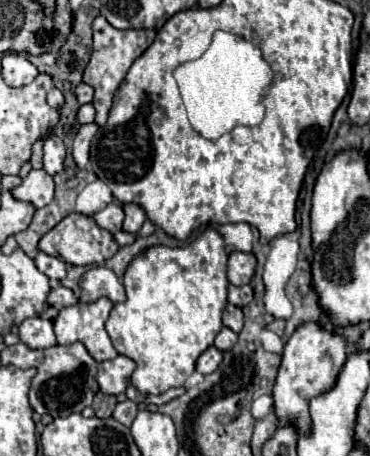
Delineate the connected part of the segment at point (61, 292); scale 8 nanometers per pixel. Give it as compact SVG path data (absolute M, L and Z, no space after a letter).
M58 287L58 289L52 289L50 295L48 295L48 303L56 309L64 309L64 307L70 307L70 305L76 305L78 299L74 297L74 293L68 289L68 287Z

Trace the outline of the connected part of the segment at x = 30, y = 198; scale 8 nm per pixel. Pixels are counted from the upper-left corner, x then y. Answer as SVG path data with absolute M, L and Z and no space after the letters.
M32 169L28 177L22 181L22 185L14 187L10 193L18 197L18 201L32 203L36 209L40 209L54 199L54 181L46 171Z

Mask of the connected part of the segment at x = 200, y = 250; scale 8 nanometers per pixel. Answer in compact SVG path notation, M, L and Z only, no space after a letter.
M206 229L196 241L192 241L192 243L186 245L186 247L176 247L176 249L162 247L162 245L150 247L150 249L146 249L146 251L142 253L142 257L136 257L136 259L130 263L130 267L128 267L128 271L126 271L126 275L124 275L126 301L114 305L114 309L110 311L110 317L108 317L108 321L106 321L106 331L108 331L108 335L110 335L110 339L112 339L114 347L116 347L116 351L118 351L120 355L130 357L130 359L136 363L136 369L134 369L134 373L132 373L130 383L132 383L140 393L144 393L144 395L160 395L160 393L164 393L164 391L168 391L168 389L172 389L172 387L182 387L184 381L194 373L194 369L196 369L196 359L200 357L200 353L206 351L206 349L214 343L214 337L216 337L218 331L222 329L222 311L224 311L224 307L226 307L226 289L228 289L226 259L228 259L228 255L226 255L226 251L224 251L224 239L222 239L222 235L220 235L218 231L214 231L214 229Z

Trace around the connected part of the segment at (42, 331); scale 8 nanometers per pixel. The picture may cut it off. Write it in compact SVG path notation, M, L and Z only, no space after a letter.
M32 317L26 319L20 325L20 341L26 343L32 349L46 349L56 343L56 335L52 329L52 321L42 319L42 317Z

